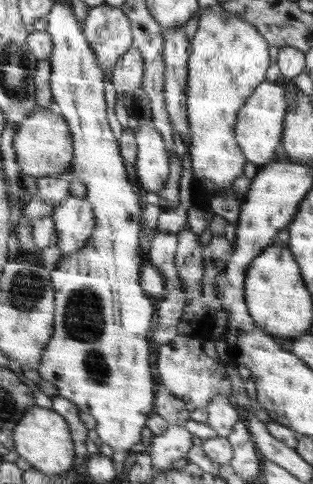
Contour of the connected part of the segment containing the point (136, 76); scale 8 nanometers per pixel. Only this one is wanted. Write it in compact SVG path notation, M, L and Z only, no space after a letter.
M131 46L113 68L112 82L116 92L124 95L139 88L142 85L143 73L143 56L135 46Z

